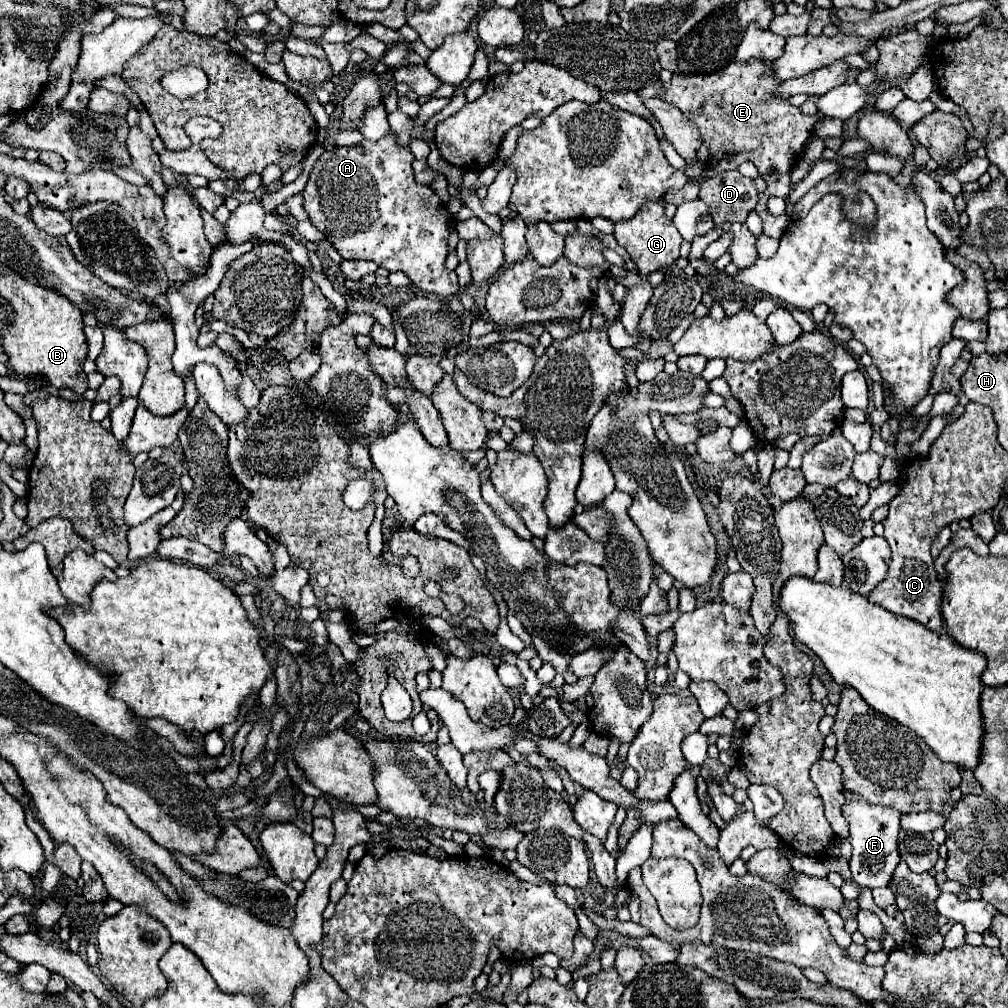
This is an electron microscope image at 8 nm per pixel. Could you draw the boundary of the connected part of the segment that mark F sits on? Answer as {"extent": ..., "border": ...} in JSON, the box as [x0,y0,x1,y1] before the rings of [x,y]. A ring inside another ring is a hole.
{"extent":[843,796,901,888],"border":[[[853,796],[853,800],[847,800],[847,804],[843,806],[843,814],[849,820],[849,834],[853,844],[853,856],[849,862],[853,880],[865,888],[887,886],[897,864],[901,862],[897,852],[897,832],[901,828],[899,824],[901,814],[887,806],[869,804],[859,796]]]}

